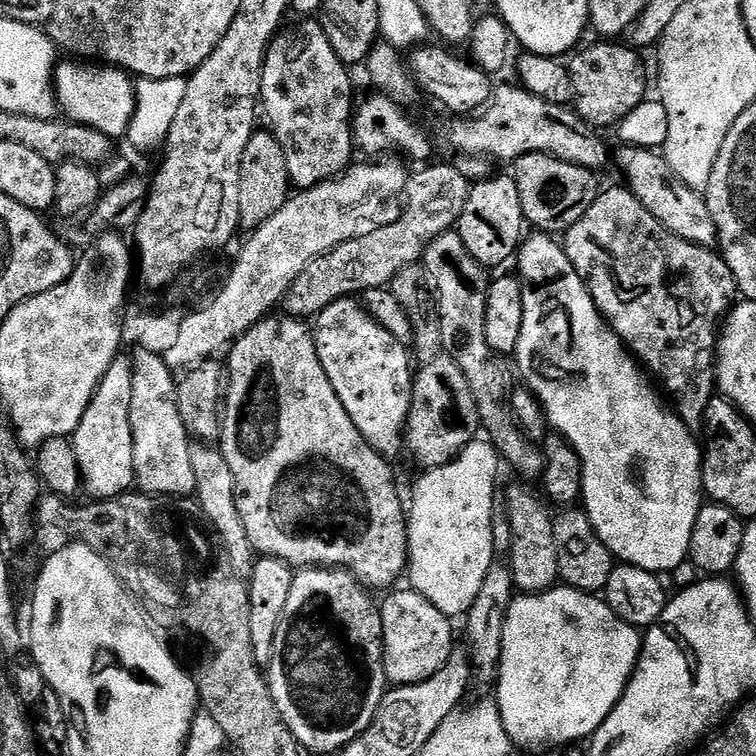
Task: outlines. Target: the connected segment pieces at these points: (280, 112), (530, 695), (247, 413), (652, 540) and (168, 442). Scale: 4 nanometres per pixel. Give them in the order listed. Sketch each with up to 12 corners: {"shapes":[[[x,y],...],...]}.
{"shapes":[[[319,19],[272,37],[262,116],[291,187],[353,163],[352,80]],[[553,586],[508,608],[494,699],[517,749],[597,732],[642,636]],[[303,319],[227,349],[218,447],[253,549],[408,567],[387,459]],[[551,235],[518,249],[515,367],[617,561],[670,574],[701,441]],[[163,355],[132,361],[141,493],[191,497],[193,441]]]}

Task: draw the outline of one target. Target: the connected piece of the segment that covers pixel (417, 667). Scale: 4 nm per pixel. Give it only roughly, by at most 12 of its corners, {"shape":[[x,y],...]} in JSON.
{"shape":[[389,591],[382,668],[419,682],[450,658],[452,624],[425,596]]}

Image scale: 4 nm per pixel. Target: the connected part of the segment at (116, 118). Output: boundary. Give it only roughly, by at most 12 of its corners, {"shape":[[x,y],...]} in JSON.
{"shape":[[57,63],[59,111],[127,137],[136,87],[122,68]]}

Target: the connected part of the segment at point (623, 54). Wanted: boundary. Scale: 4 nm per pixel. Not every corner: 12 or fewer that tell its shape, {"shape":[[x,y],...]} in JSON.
{"shape":[[608,42],[569,61],[573,105],[600,130],[645,101],[635,49]]}

